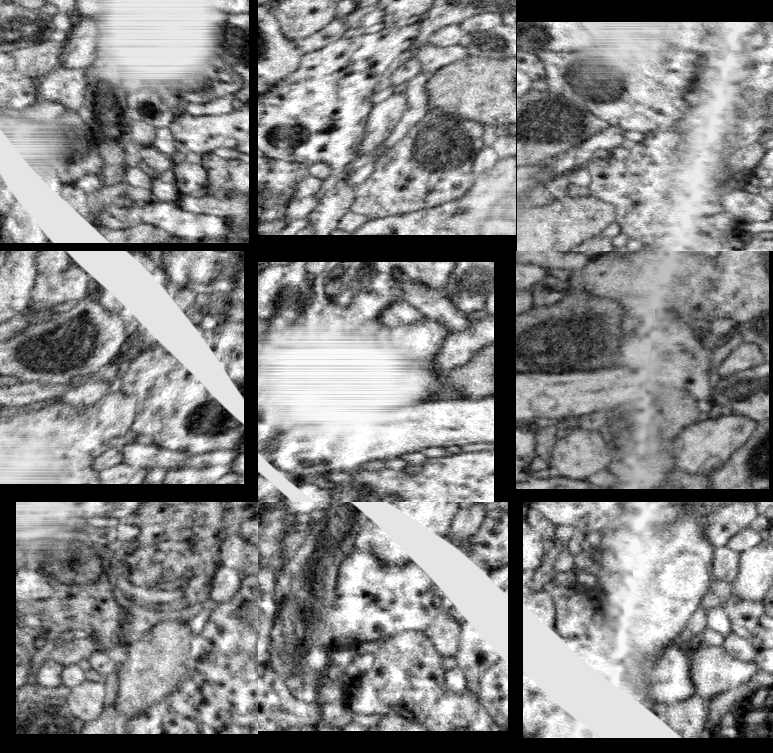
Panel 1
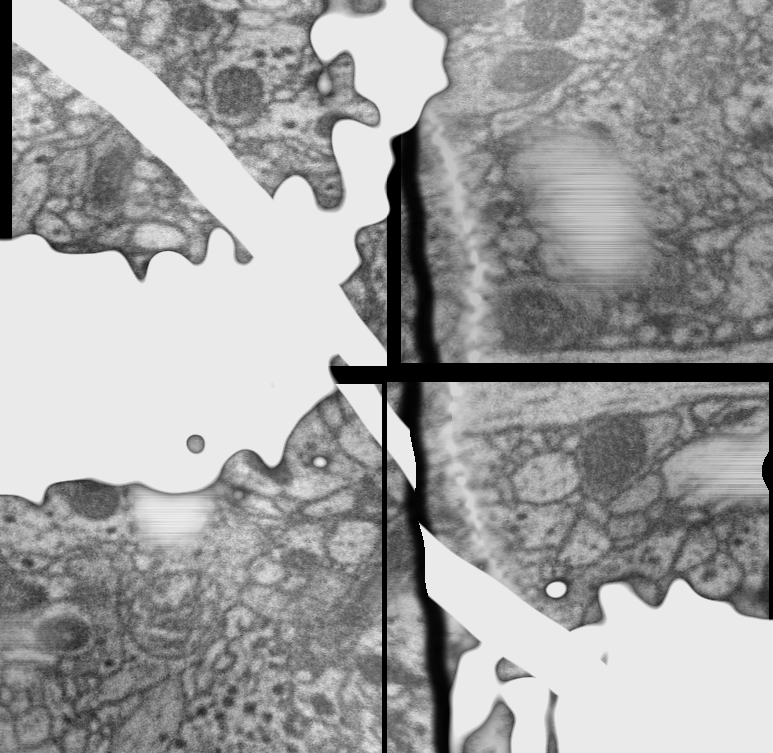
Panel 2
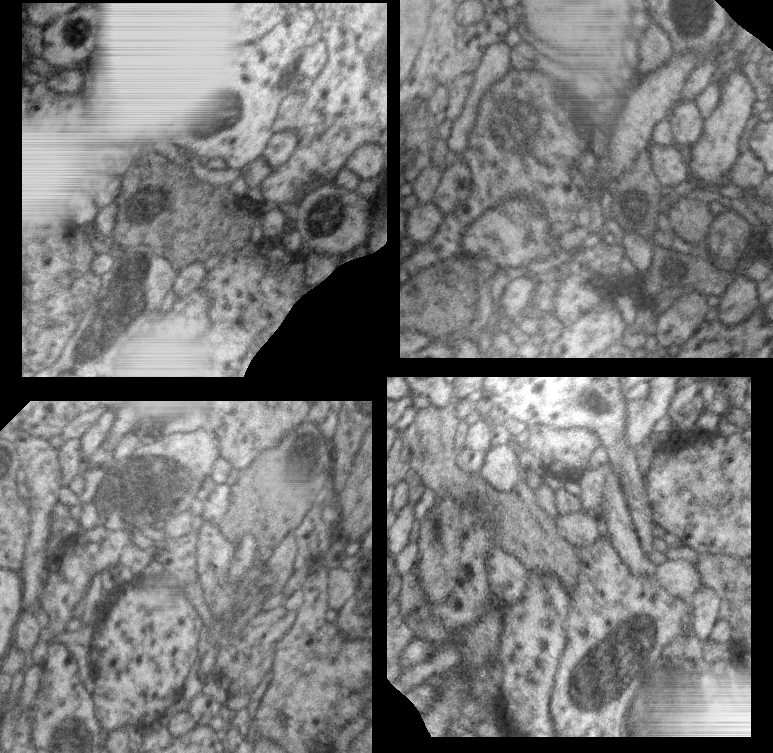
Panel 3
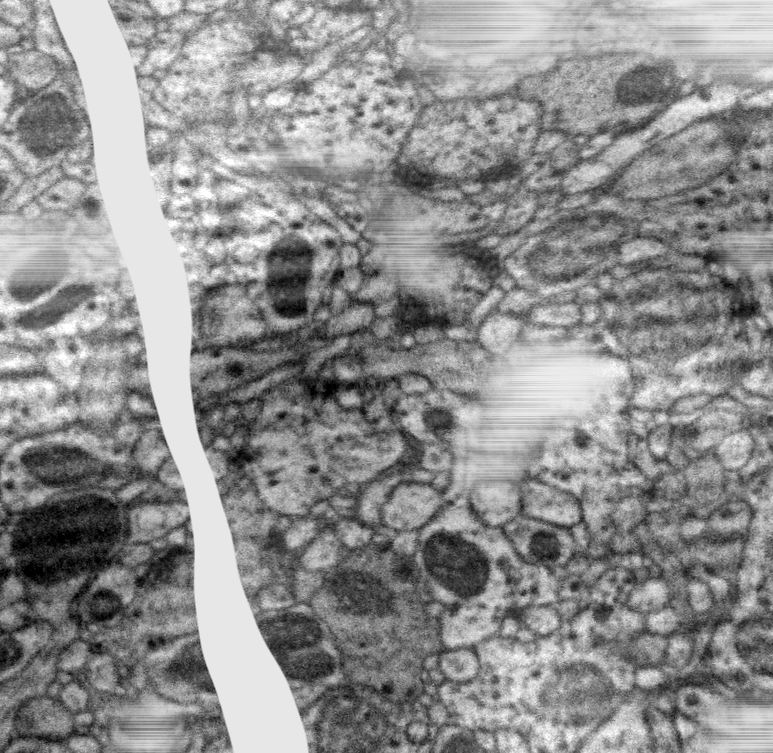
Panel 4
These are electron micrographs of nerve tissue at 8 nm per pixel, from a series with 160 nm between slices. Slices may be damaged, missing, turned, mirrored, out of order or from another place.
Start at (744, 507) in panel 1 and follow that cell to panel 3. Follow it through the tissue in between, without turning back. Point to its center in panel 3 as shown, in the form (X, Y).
(363, 87)

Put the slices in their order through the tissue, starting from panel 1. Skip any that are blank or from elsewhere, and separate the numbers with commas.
1, 2, 3, 4

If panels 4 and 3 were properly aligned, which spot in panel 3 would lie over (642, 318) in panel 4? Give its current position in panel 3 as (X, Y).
(503, 134)

